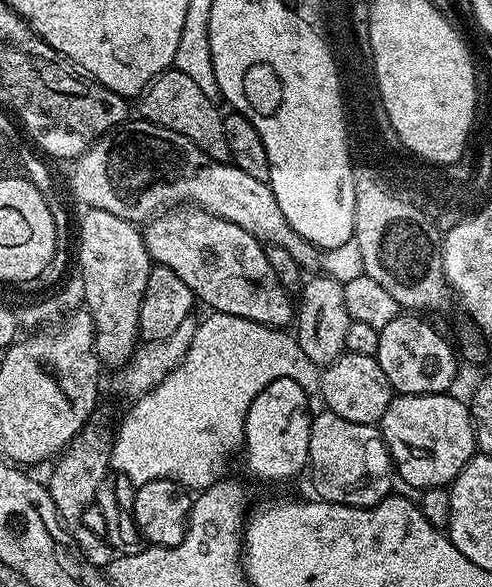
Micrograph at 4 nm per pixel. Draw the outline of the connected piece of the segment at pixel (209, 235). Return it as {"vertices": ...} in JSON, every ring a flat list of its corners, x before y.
{"vertices":[[181,206,165,213,164,217,148,232,144,232,145,246,149,249,150,260,154,264,171,269,187,289,193,291,213,311,222,311,228,315,238,315,256,323,263,323,274,329,285,329,294,322,295,303,289,300,290,292,277,280,271,261,267,261,265,247,247,229,239,229,231,221,223,221,199,207]]}

